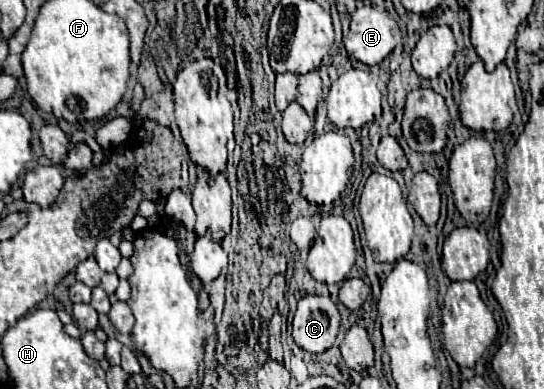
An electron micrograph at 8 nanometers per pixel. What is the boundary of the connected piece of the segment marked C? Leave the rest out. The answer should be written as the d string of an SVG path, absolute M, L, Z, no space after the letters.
M305 296L293 318L293 340L307 352L325 352L339 330L339 310L329 296Z

